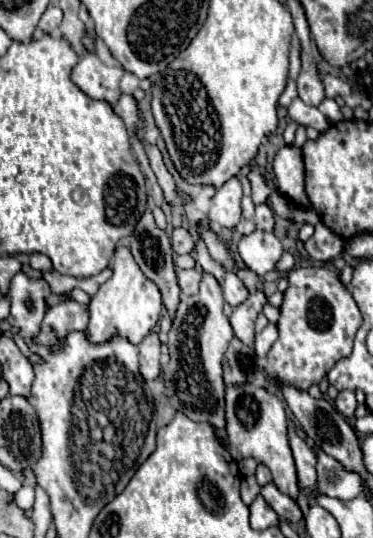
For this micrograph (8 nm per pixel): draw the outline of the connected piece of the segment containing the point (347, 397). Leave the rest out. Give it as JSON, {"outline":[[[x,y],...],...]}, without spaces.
{"outline":[[[342,390],[342,392],[338,392],[336,410],[338,410],[342,416],[354,416],[356,398],[354,398],[354,392],[352,392],[352,390]]]}

